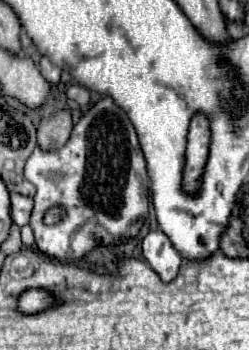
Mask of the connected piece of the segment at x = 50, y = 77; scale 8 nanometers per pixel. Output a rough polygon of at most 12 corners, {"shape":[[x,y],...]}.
{"shape":[[48,57],[40,59],[40,73],[48,83],[60,81],[60,69]]}

